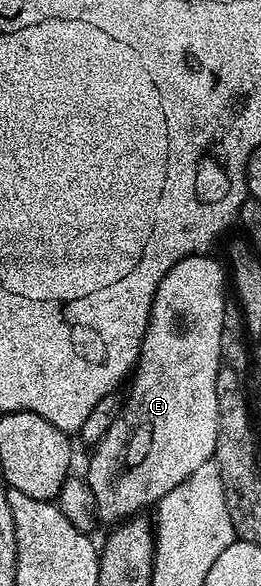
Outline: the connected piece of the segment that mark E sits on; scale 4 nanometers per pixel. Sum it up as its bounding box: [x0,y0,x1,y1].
[84,252,228,524]

